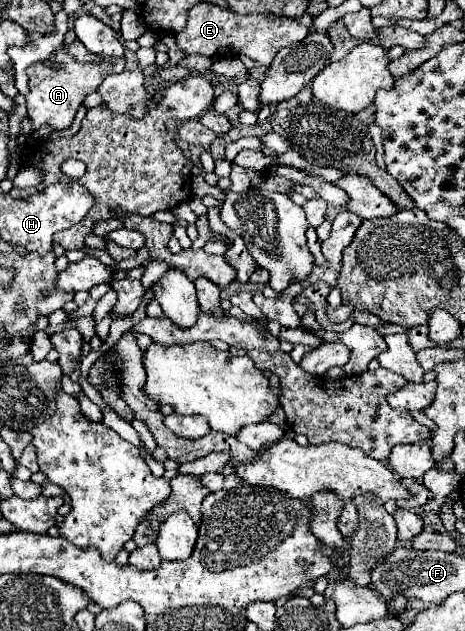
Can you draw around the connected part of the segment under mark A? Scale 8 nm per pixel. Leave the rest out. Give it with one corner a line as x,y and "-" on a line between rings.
70,29
64,37
64,45
50,55
48,61
56,63
58,67
50,67
48,61
38,61
38,63
32,63
26,69
26,73
30,77
30,81
28,81
30,93
26,95
26,107
28,107
28,117
32,119
34,131
38,131
42,123
50,123
52,129
56,129
56,131
70,127
70,123
74,121
74,115
76,115
80,103
86,99
86,95
92,93
94,89
98,89
100,83
104,81
104,77
124,71
124,57
104,57
104,55
100,55
100,61
96,61
96,63
76,61
68,53
68,47
74,41
76,41
76,35

